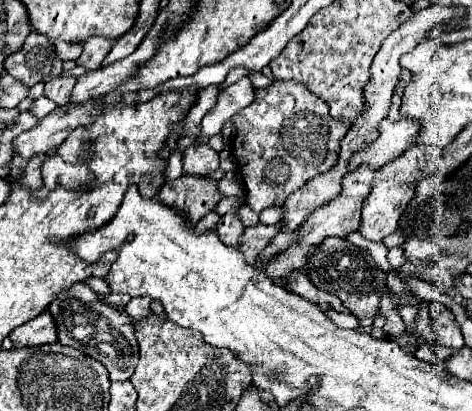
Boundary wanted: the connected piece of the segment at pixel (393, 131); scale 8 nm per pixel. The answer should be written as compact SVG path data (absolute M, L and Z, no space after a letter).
M384 119L378 127L378 137L368 143L364 149L354 153L348 161L348 171L358 169L360 165L368 165L370 169L380 169L386 161L396 159L414 143L414 133L418 133L418 125L414 121L388 121Z

